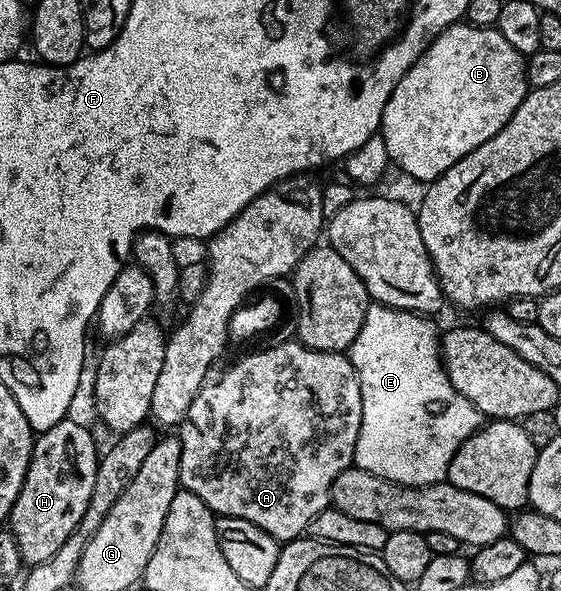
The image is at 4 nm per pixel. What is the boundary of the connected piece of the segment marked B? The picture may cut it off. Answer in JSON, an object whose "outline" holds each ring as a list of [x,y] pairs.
{"outline":[[[450,25],[432,39],[417,63],[413,63],[413,67],[401,75],[401,83],[393,87],[393,95],[389,95],[389,103],[385,103],[381,134],[390,160],[422,183],[436,181],[442,173],[449,171],[449,167],[453,167],[453,163],[469,155],[469,151],[493,139],[493,135],[497,135],[497,131],[509,123],[513,111],[517,111],[528,92],[524,54],[513,51],[505,35],[485,25]]]}

